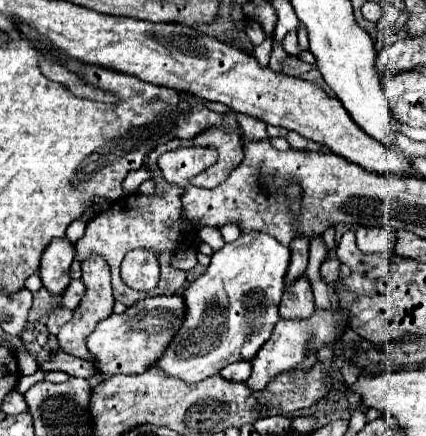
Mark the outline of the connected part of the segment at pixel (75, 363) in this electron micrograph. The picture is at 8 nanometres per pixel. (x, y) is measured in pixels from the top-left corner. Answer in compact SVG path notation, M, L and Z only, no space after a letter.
M56 350L52 358L44 360L42 364L38 362L38 366L46 372L54 372L54 370L60 370L60 372L66 372L68 376L80 376L80 378L86 378L88 382L92 384L98 384L102 378L98 374L98 370L92 366L92 362L88 360L82 360L82 358L76 358L64 350Z

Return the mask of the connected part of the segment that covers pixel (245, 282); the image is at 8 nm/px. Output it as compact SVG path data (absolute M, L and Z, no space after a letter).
M262 232L242 234L236 242L224 244L224 248L212 256L208 270L184 290L184 322L176 332L176 338L172 338L172 342L168 344L168 350L162 354L162 358L154 362L154 366L168 376L184 380L188 386L196 386L198 382L218 374L224 366L232 362L252 360L280 320L278 304L284 292L284 274L288 264L290 250Z

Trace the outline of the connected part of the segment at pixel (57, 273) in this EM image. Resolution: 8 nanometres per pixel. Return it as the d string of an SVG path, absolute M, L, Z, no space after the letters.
M56 238L48 244L42 262L40 262L40 278L42 286L60 296L70 284L70 264L74 260L74 246L66 238Z

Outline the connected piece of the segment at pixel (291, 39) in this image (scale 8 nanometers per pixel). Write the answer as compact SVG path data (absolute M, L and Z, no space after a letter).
M288 32L282 41L282 46L288 54L292 56L298 56L300 48L298 48L298 38L296 38L296 32Z

